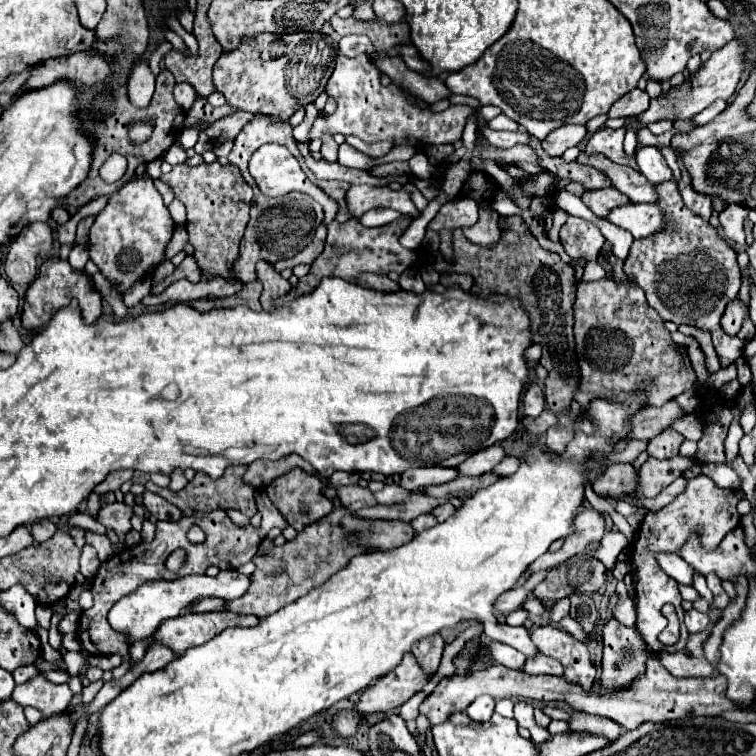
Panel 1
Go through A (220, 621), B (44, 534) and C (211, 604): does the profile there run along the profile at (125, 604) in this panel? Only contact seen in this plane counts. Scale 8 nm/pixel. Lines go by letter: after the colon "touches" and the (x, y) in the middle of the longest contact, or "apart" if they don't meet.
A: touches (165, 620)
B: apart
C: touches (206, 597)

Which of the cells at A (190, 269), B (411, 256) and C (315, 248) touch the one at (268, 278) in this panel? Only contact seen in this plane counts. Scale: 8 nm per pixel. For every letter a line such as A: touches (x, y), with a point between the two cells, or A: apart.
A: apart
B: touches (280, 297)
C: touches (274, 269)

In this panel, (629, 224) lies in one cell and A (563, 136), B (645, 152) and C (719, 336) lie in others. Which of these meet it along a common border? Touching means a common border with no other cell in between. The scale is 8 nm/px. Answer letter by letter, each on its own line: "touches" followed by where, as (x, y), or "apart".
A: apart
B: apart
C: touches (658, 229)

